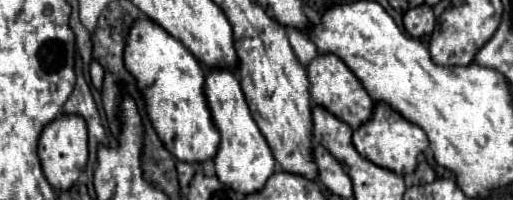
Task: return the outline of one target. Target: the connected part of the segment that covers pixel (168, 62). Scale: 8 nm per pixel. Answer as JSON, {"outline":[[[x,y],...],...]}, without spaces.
{"outline":[[[149,19],[133,21],[125,47],[125,67],[137,79],[145,95],[147,115],[165,149],[185,163],[215,159],[221,135],[207,105],[205,71],[183,43]]]}

